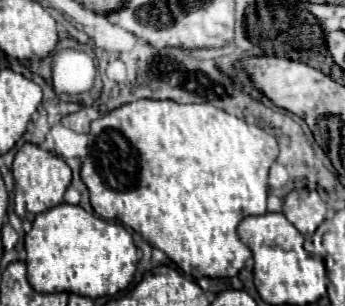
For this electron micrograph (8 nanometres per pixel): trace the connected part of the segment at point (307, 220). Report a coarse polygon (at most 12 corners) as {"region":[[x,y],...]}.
{"region":[[292,190],[282,212],[302,234],[326,218],[316,190]]}

